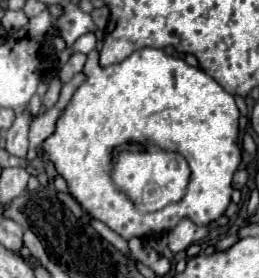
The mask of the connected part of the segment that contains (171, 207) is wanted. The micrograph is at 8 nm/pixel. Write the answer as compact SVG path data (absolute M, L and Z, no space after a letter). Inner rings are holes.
M140 48L120 64L112 64L112 66L100 66L98 58L100 58L98 50L92 50L88 54L84 66L86 80L80 84L72 100L62 110L56 122L56 130L52 132L52 136L48 136L42 142L38 154L48 156L54 162L58 174L68 182L70 190L74 192L72 196L80 202L80 206L86 208L94 218L110 226L114 232L118 232L124 240L130 240L132 236L148 238L152 232L168 232L186 216L198 226L206 226L206 222L218 220L230 204L232 174L236 172L242 160L242 152L238 148L240 112L234 104L234 96L228 94L206 72L186 64L182 58L166 56L160 48ZM144 140L156 144L162 150L180 152L188 160L192 170L186 196L178 204L168 204L166 208L150 214L140 214L132 206L128 196L116 190L110 178L110 170L112 170L110 152L124 142L144 142Z

